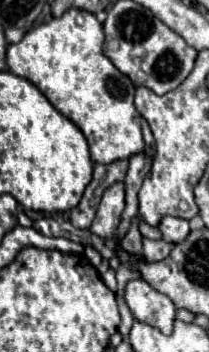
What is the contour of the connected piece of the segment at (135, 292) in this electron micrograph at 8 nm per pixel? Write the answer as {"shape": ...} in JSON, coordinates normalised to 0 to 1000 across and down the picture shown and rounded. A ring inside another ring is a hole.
{"shape":[[[641,793],[603,804],[593,849],[641,906],[756,929],[785,952],[823,946],[823,918],[842,906],[833,861],[794,838],[727,821],[689,793]]]}

